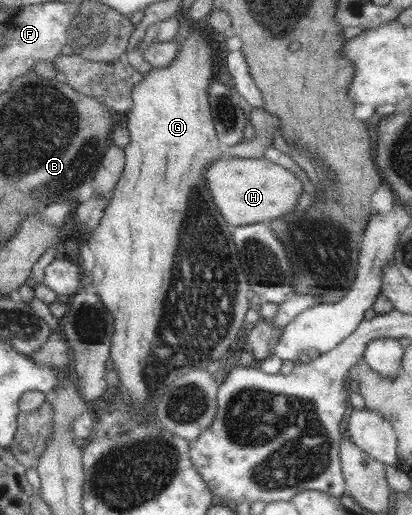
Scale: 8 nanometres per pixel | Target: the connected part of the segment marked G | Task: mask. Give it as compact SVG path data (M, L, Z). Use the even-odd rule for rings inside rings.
M201 24L195 26L194 31L190 32L189 37L183 41L183 47L176 52L176 57L165 68L152 68L147 74L142 75L142 79L131 89L131 109L127 114L122 115L119 121L126 127L129 134L129 142L123 149L124 168L114 190L110 193L107 206L103 210L103 215L99 219L99 225L93 228L89 235L87 245L95 258L94 266L89 274L92 278L92 288L94 293L100 297L103 306L109 310L112 316L114 333L110 338L109 358L111 358L112 369L115 370L118 378L116 394L114 395L111 406L116 414L116 430L126 432L135 424L145 424L147 420L153 420L155 406L159 404L161 397L167 386L176 378L190 370L206 370L210 362L215 362L217 358L223 356L223 352L229 348L229 344L235 340L237 332L243 326L243 317L249 304L249 283L246 281L242 268L237 260L235 244L232 240L234 227L226 223L220 215L216 204L213 202L211 193L207 189L207 183L203 179L203 172L214 160L222 157L223 149L216 138L210 105L208 104L207 87L213 72L213 61L211 61L211 47L203 34L207 31Z

